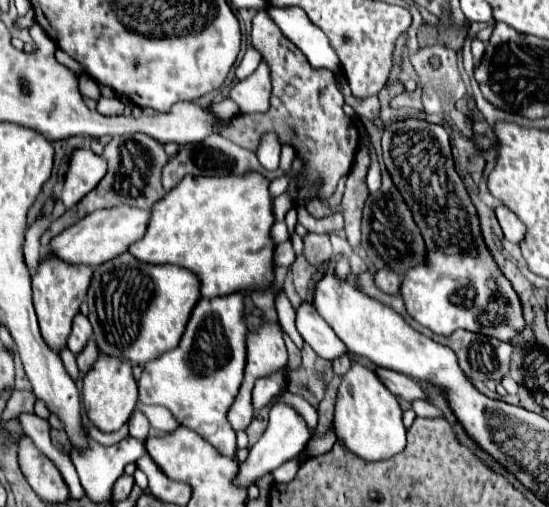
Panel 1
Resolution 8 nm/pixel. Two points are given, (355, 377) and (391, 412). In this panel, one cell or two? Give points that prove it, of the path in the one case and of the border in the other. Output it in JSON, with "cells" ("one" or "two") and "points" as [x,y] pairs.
{"cells":"one","points":[[385,406]]}

